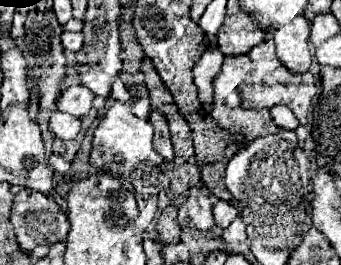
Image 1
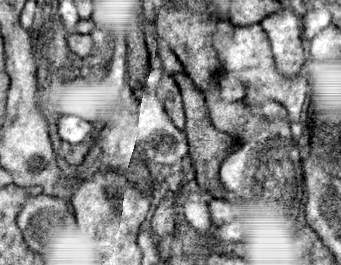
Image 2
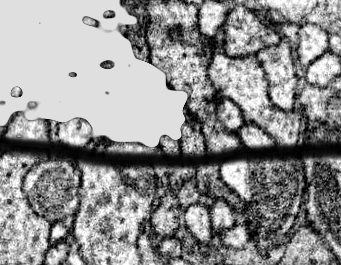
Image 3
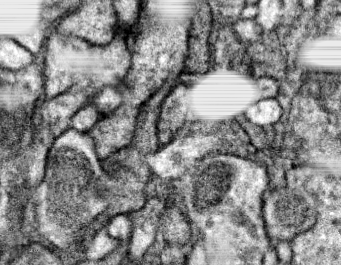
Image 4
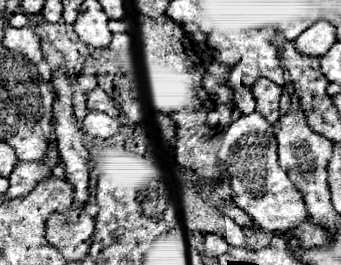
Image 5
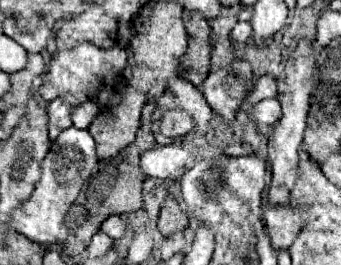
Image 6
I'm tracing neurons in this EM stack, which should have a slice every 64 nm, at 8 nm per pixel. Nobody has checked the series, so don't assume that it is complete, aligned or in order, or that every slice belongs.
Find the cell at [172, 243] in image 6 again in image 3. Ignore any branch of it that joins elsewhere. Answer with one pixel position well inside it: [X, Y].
[171, 247]

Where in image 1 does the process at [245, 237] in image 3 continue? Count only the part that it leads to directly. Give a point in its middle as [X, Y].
[237, 233]

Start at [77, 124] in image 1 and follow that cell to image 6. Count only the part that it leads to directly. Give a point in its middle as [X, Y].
[268, 111]

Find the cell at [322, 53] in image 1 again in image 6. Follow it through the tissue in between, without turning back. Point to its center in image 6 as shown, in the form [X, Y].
[7, 55]

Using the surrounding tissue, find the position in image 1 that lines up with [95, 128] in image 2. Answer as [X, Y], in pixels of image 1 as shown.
[89, 126]

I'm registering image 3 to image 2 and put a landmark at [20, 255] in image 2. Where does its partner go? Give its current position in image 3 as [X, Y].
[25, 222]

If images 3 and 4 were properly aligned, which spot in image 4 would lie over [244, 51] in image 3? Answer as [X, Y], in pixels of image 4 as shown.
[94, 37]

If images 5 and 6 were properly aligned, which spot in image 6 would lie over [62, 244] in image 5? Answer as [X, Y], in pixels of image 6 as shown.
[292, 229]

